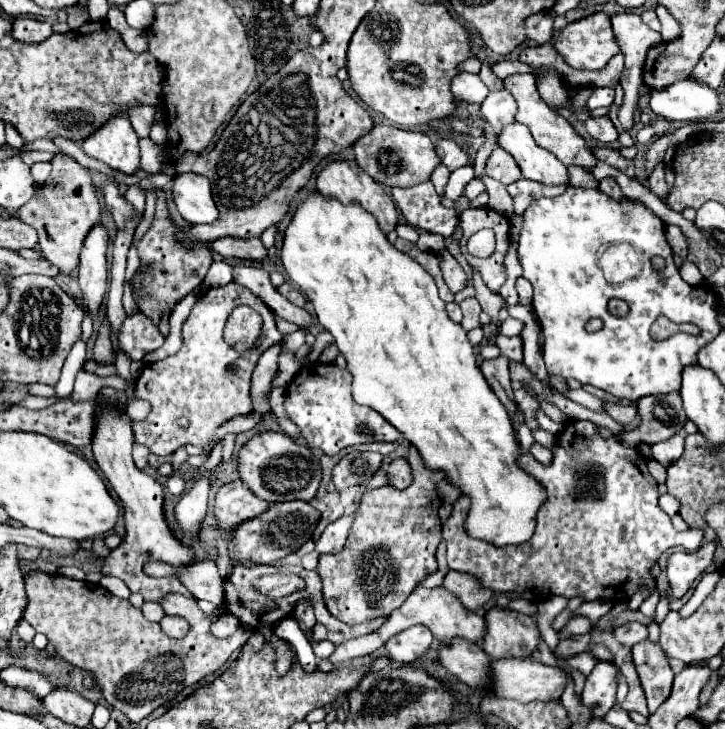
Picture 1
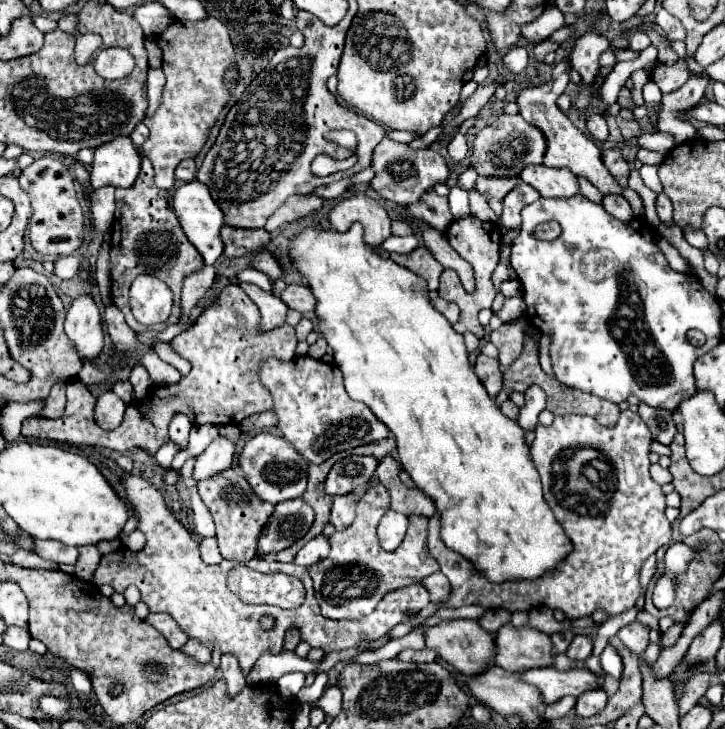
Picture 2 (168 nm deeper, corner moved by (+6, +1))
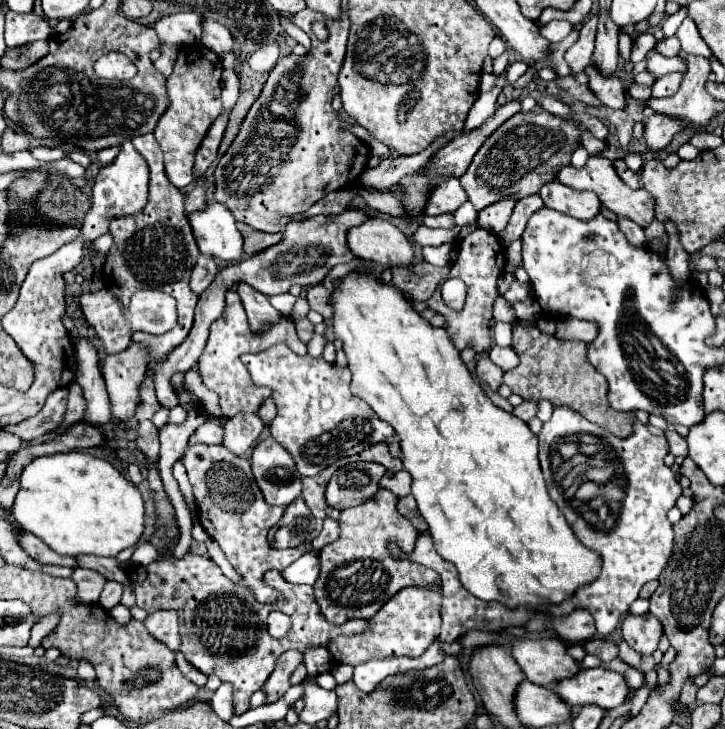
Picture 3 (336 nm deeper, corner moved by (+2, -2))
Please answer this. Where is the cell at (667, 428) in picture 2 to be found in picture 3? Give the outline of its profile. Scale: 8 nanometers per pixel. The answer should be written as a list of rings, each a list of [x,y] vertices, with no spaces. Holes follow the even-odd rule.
[[[664,431],[664,437],[668,439],[668,443],[670,443],[670,453],[674,455],[674,457],[686,457],[688,455],[688,443],[686,443],[686,439],[684,437],[680,437],[676,431]]]

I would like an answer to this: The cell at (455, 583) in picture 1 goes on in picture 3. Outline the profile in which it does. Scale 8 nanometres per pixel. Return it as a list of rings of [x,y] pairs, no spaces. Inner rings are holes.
[[[408,587],[396,593],[382,609],[368,619],[368,627],[352,637],[336,637],[328,643],[334,663],[360,665],[372,659],[386,657],[420,657],[440,635],[440,591]]]

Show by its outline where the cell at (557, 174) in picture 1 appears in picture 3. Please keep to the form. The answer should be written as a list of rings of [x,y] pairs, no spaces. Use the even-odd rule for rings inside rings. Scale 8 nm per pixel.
[[[560,181],[546,183],[540,189],[540,197],[548,209],[554,209],[554,211],[560,211],[564,215],[584,219],[584,221],[596,217],[600,213],[600,207],[602,207],[596,193],[574,191],[566,185],[562,185]]]

